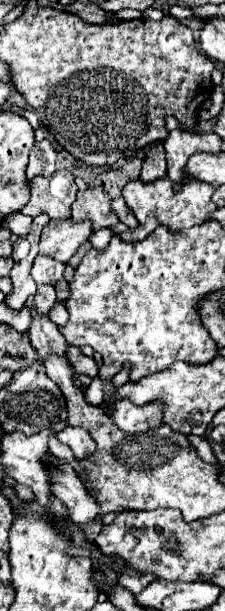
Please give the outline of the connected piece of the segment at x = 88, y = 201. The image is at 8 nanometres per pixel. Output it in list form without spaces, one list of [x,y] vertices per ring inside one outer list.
[[[87,188],[77,192],[77,200],[71,206],[73,220],[91,220],[93,230],[109,228],[119,222],[117,214],[111,208],[111,198],[103,188]]]

